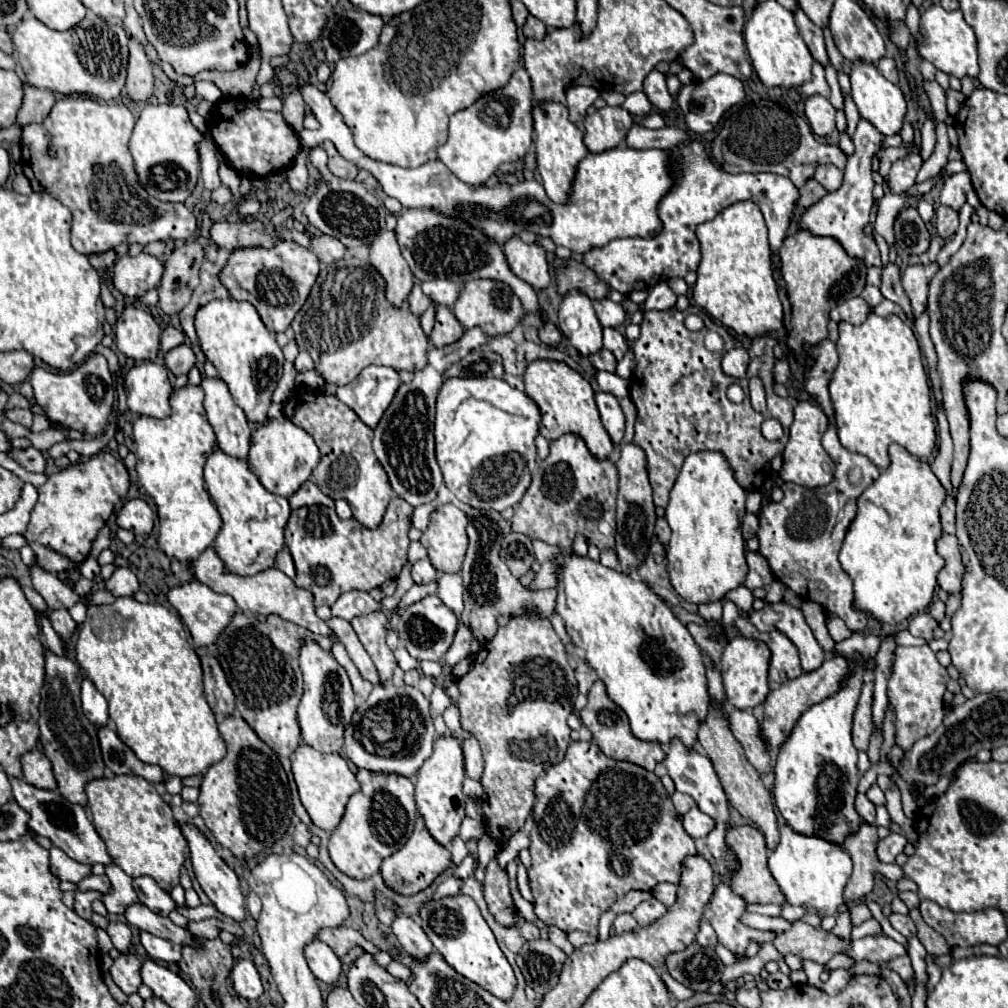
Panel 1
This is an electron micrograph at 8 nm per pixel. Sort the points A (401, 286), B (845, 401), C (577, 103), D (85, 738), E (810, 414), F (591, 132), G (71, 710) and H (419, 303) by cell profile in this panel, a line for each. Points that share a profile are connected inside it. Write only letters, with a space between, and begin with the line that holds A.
A
B
C
D G
E
F
H

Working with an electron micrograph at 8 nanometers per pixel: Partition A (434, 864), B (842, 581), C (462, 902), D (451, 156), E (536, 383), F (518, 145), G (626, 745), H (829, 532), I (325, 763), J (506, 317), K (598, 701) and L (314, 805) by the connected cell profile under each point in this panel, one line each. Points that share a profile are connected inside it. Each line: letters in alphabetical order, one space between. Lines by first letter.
A
B H
C
D F
E
G K
I L
J

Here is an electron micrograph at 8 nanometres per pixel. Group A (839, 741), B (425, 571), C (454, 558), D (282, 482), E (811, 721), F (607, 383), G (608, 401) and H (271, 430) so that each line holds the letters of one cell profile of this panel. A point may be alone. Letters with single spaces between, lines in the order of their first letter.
A E
B
C
D H
F
G

